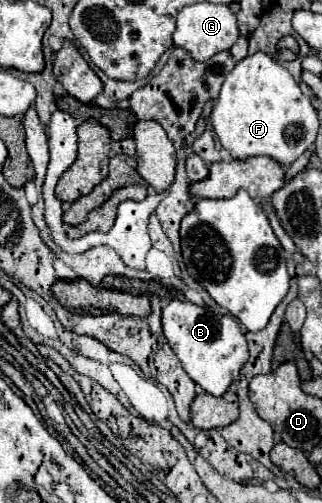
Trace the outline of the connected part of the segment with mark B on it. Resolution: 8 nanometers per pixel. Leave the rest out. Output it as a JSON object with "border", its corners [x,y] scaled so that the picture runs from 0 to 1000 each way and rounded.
{"border":[[[531,596],[500,612],[500,644],[531,696],[550,704],[568,736],[606,755],[606,763],[661,787],[693,787],[717,759],[736,755],[742,736],[773,708],[767,676],[736,636],[711,624],[668,624],[587,596]]]}

